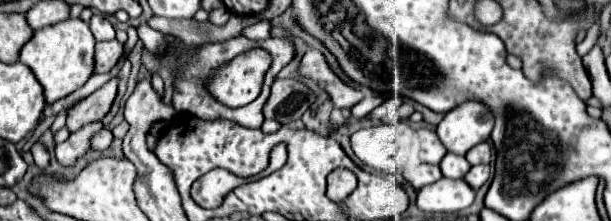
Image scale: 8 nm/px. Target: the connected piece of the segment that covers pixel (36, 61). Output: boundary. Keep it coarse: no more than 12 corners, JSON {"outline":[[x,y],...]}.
{"outline":[[80,18],[36,30],[18,60],[52,104],[94,74]]}

